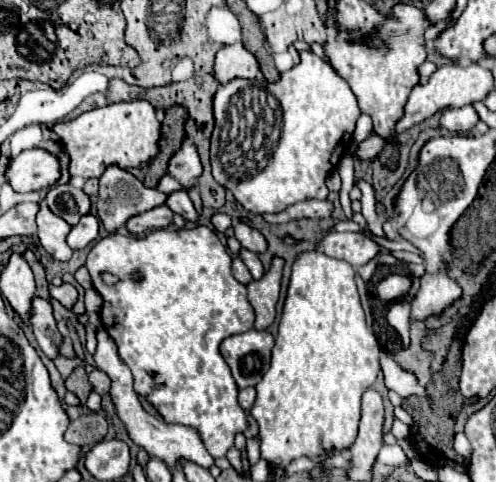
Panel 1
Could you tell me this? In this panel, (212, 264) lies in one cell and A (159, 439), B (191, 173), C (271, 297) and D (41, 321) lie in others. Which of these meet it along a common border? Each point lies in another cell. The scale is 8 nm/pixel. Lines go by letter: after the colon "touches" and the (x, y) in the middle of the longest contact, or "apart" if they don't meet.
A: touches (122, 359)
B: apart
C: touches (251, 307)
D: apart

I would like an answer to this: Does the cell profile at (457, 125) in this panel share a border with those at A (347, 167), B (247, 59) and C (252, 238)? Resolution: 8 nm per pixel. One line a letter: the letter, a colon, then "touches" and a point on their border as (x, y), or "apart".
A: apart
B: apart
C: apart

